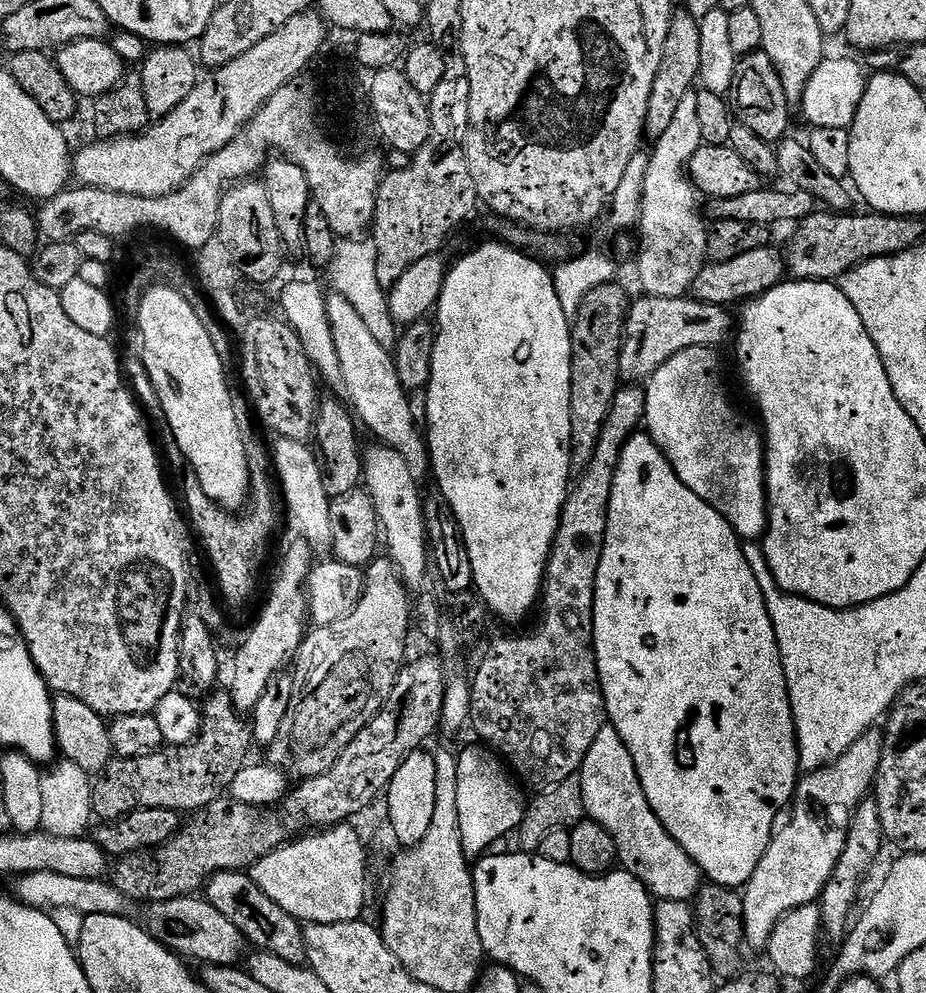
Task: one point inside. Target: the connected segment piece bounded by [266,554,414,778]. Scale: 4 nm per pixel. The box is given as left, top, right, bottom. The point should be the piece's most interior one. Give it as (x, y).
(345, 673)

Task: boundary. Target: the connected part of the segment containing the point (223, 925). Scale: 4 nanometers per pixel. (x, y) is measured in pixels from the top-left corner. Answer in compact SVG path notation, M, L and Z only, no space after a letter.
M196 894L179 896L173 900L153 903L151 908L152 917L146 921L148 933L155 940L162 941L177 956L181 958L193 956L194 959L201 960L201 965L204 966L210 964L236 966L245 959L246 937L238 926L234 926L234 922L230 922L230 918L226 918L226 914L214 910L214 906L206 898Z

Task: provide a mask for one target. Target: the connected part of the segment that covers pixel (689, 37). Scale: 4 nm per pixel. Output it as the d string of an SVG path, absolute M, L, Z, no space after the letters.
M686 10L673 11L670 30L666 34L666 47L662 49L662 66L658 66L658 78L654 78L654 90L650 92L646 110L644 134L649 141L662 138L663 132L669 128L682 98L686 98L686 94L697 87L701 66L702 34L699 19Z

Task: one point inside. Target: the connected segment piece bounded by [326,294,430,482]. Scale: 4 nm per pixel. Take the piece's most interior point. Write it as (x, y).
(367, 372)

